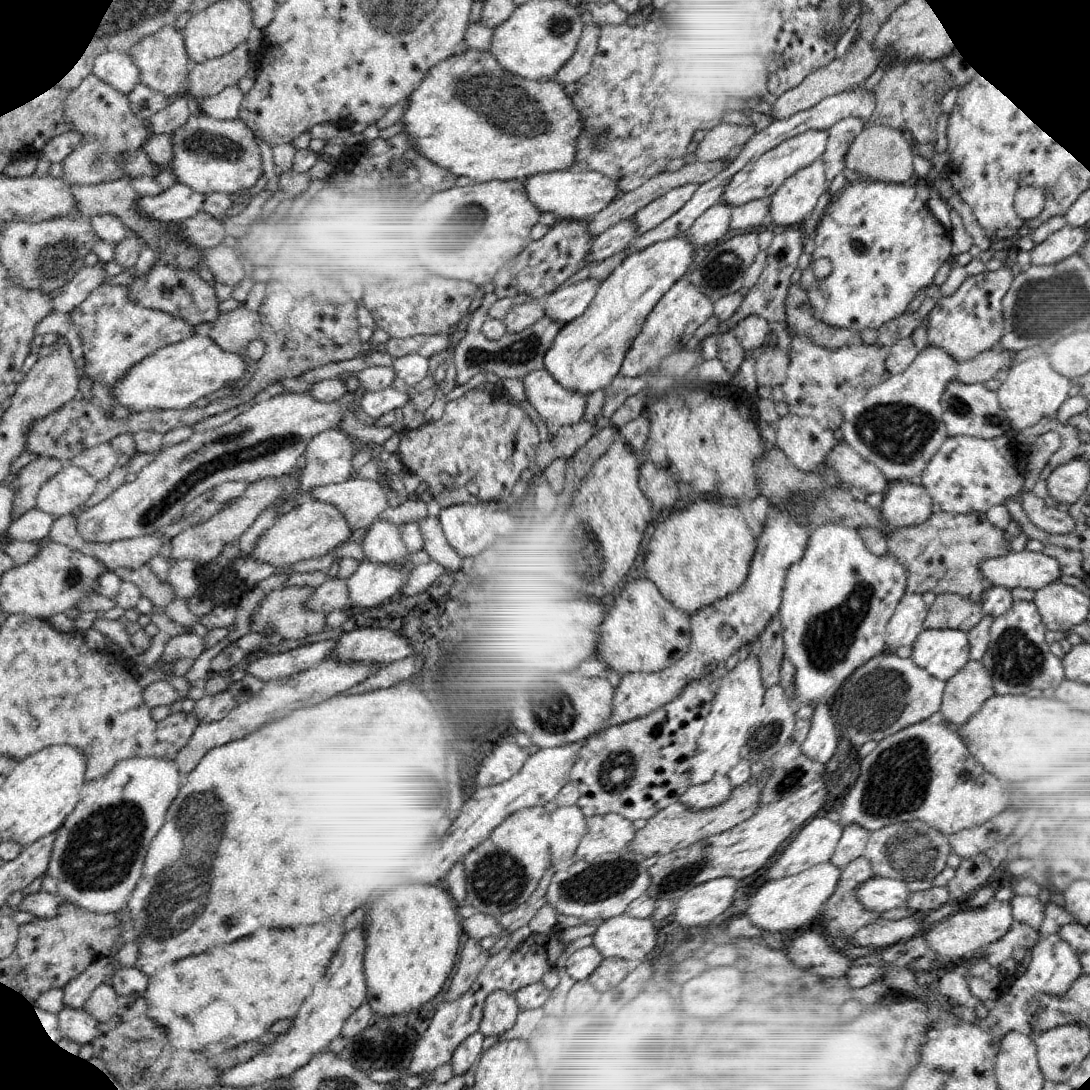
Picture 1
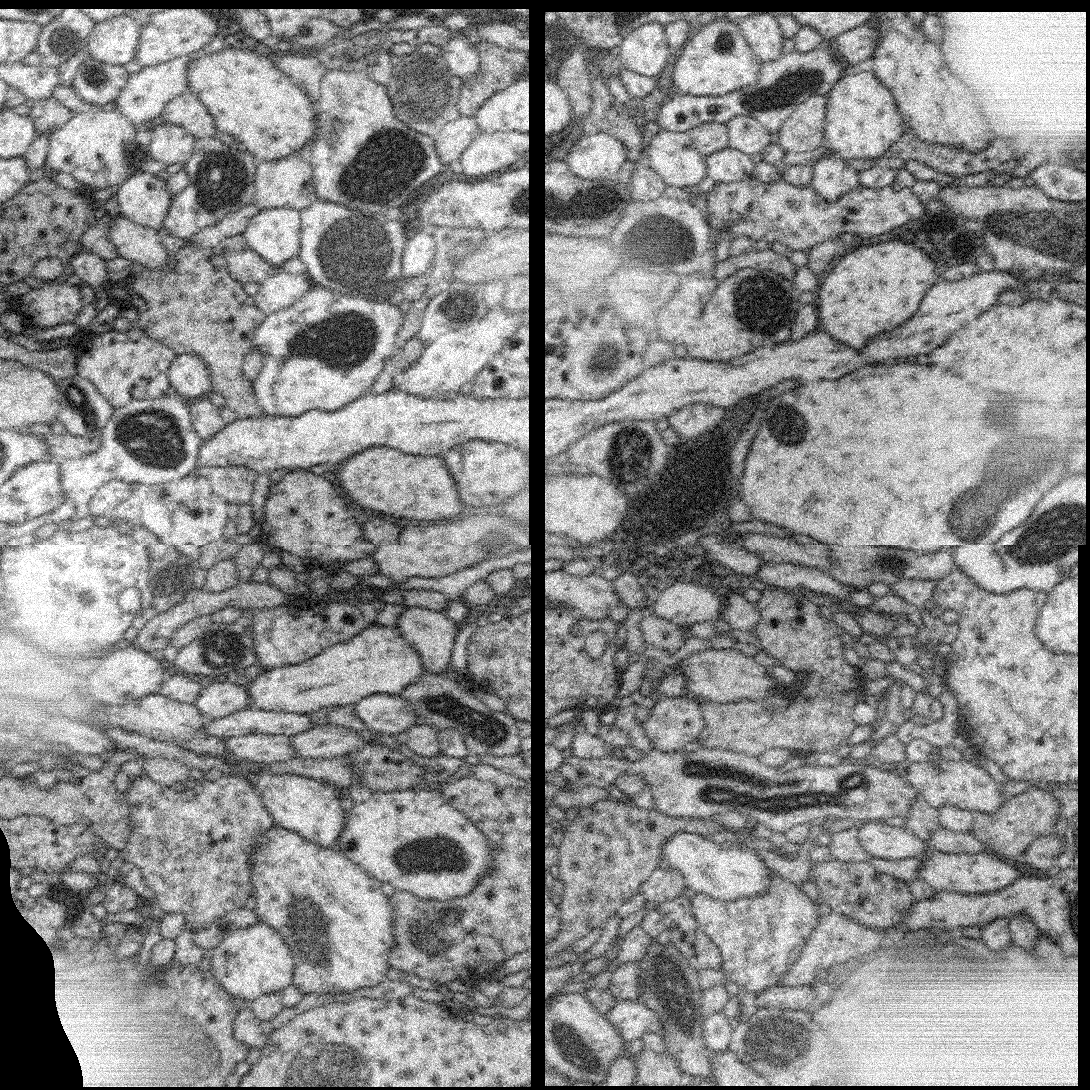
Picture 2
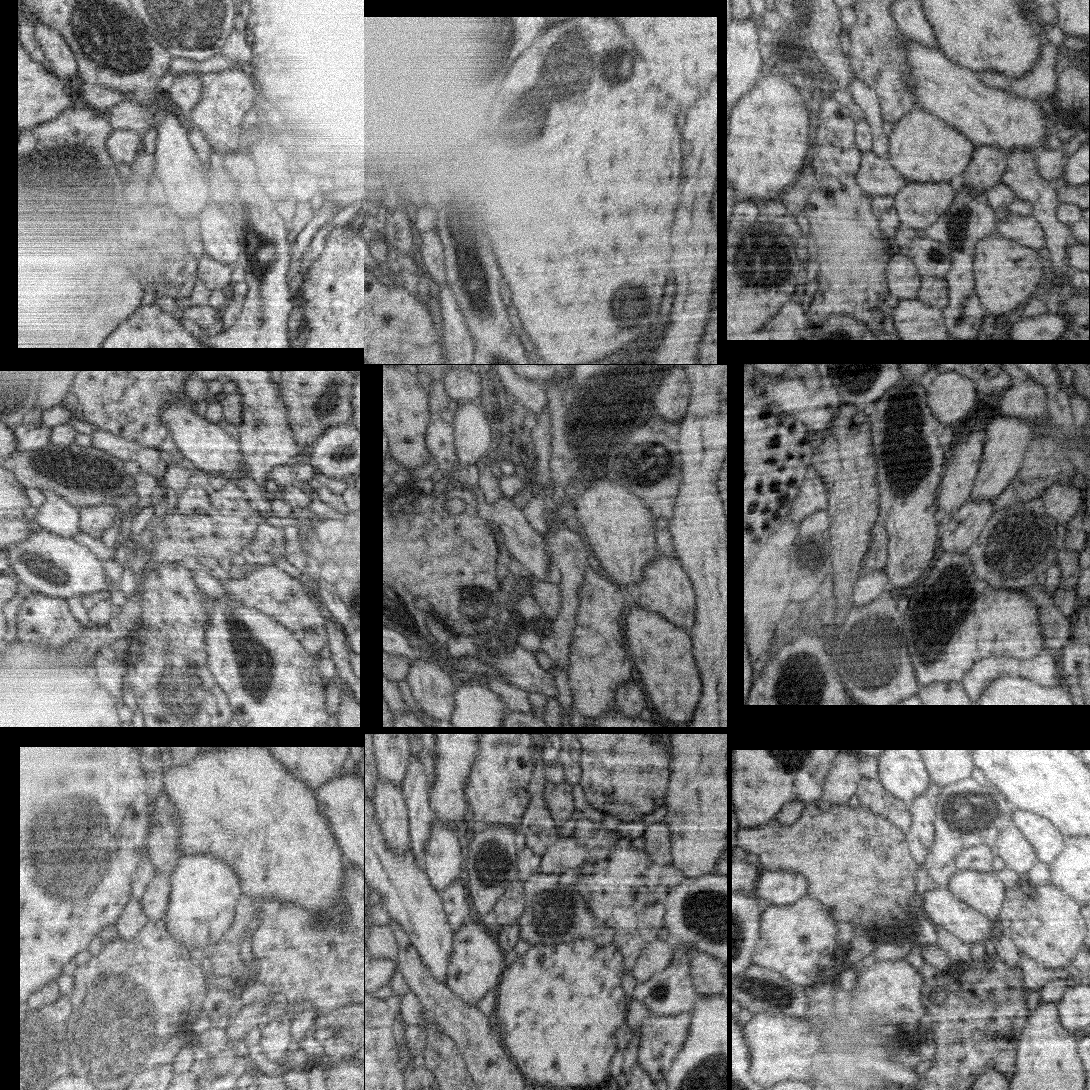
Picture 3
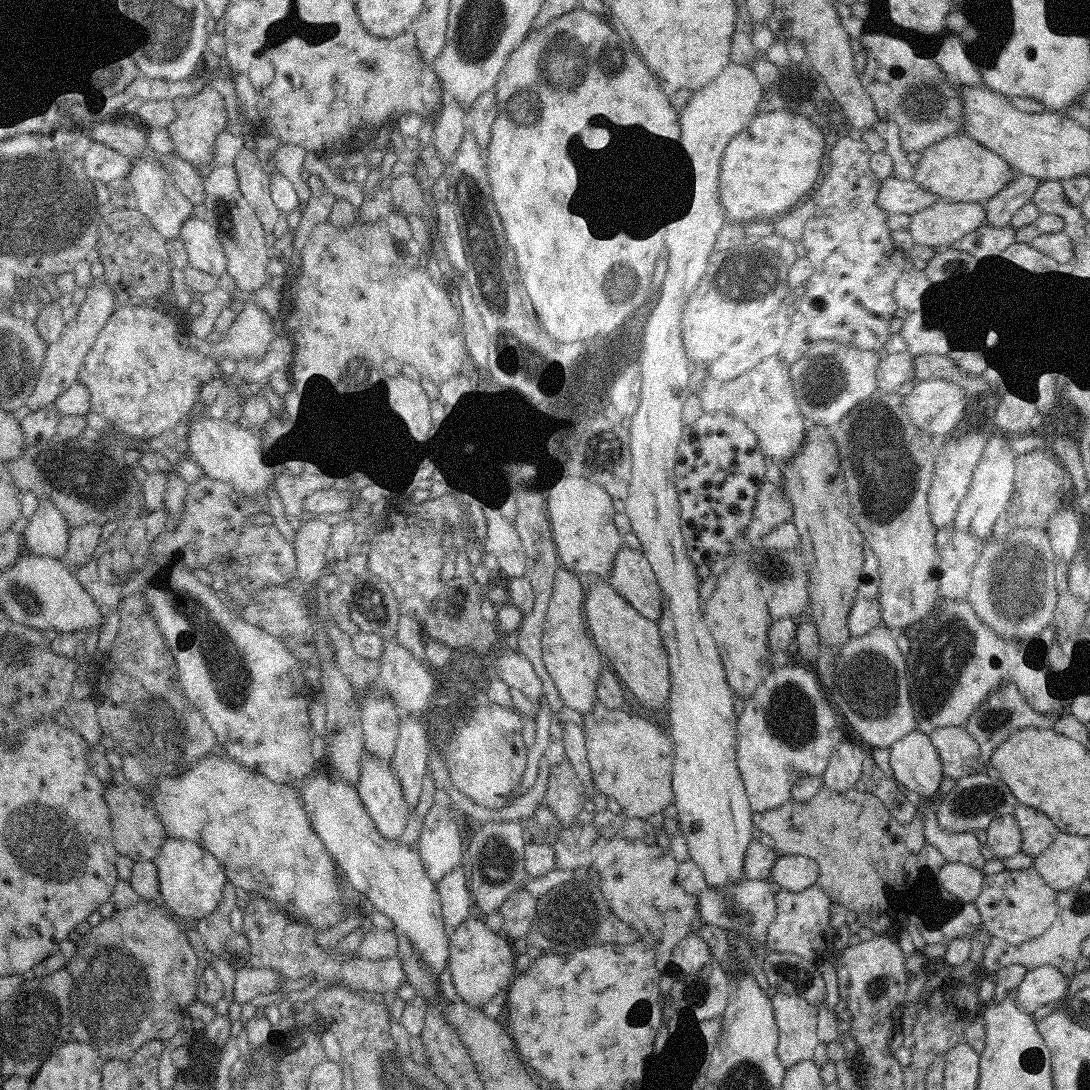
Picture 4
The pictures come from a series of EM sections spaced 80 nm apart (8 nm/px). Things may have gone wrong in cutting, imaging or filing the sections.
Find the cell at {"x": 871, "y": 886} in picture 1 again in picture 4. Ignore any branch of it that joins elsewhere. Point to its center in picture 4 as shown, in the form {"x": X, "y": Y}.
{"x": 1064, "y": 530}

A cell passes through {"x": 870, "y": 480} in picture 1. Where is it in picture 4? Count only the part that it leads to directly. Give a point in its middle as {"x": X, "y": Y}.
{"x": 759, "y": 860}

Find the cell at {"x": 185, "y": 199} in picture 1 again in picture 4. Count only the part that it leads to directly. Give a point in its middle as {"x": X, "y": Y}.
{"x": 45, "y": 533}

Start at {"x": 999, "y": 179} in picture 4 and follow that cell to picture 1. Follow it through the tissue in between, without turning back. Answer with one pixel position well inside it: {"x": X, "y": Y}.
{"x": 507, "y": 1079}

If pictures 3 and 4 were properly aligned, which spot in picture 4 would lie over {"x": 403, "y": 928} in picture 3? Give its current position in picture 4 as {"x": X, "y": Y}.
{"x": 399, "y": 932}

